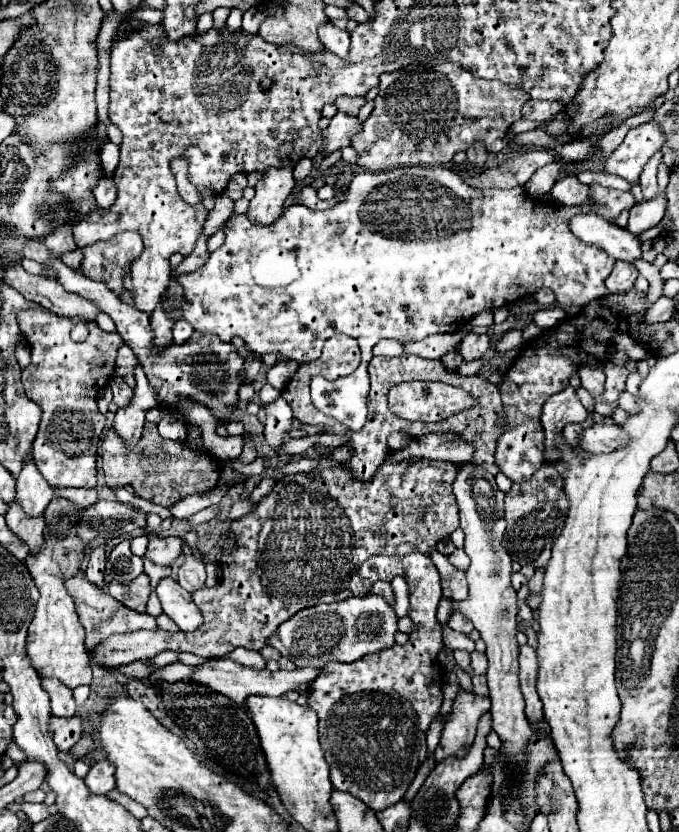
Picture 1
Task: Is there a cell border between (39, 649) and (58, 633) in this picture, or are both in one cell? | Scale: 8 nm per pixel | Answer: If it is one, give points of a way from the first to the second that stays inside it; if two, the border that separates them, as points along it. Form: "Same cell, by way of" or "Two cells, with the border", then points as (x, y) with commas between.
Same cell, by way of (48, 640)

